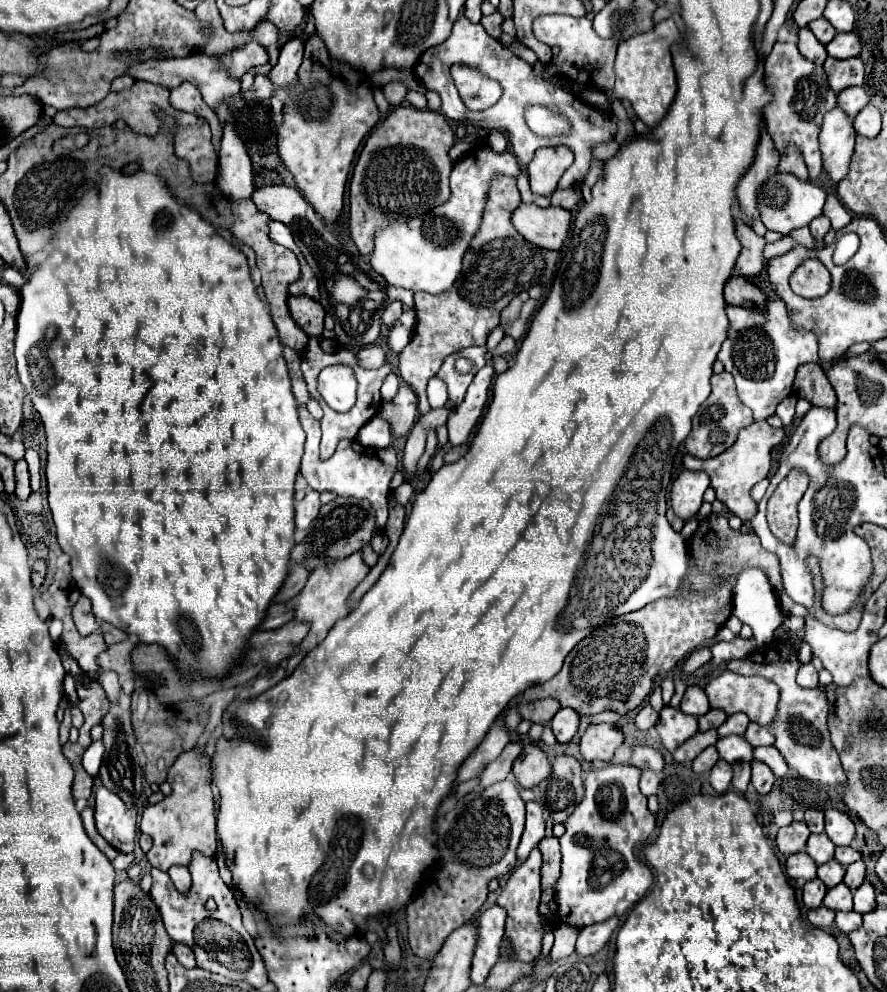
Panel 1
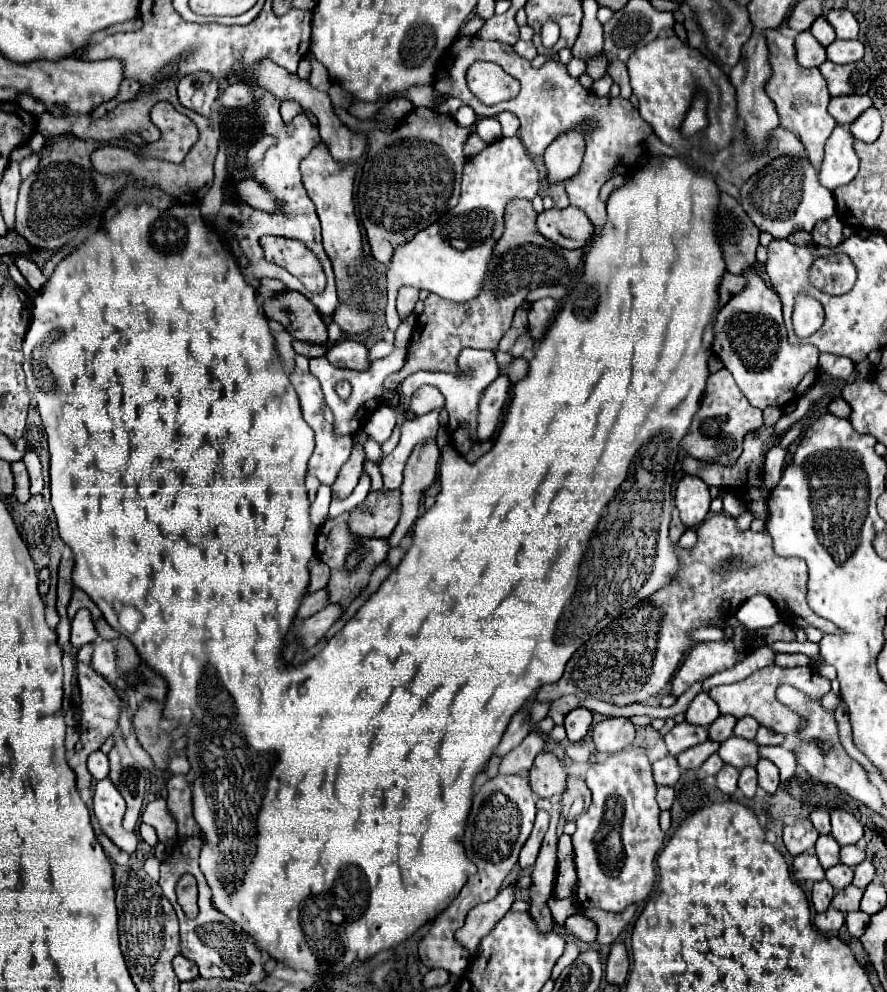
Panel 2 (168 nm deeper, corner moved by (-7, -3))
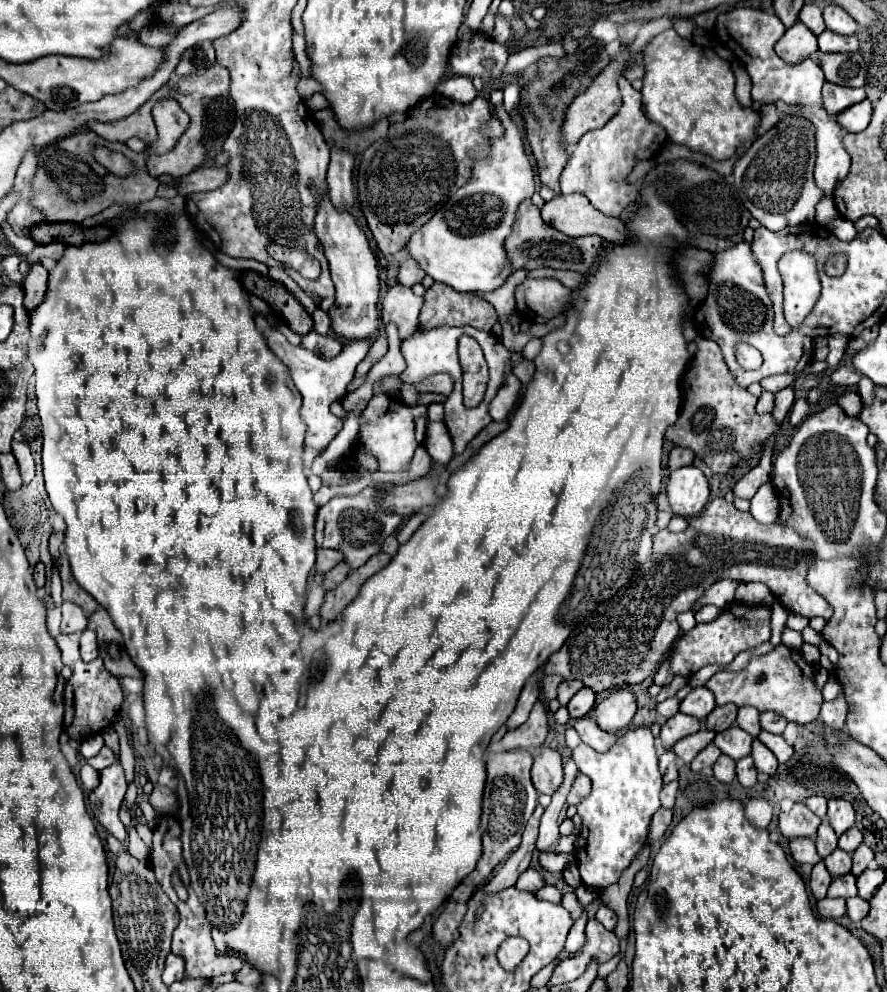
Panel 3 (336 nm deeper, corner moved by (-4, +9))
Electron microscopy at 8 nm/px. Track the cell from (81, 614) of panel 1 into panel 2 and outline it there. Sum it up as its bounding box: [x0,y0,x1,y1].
[71,608,97,648]

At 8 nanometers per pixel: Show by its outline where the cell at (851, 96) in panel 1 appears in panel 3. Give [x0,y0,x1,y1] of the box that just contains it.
[822,82,866,116]

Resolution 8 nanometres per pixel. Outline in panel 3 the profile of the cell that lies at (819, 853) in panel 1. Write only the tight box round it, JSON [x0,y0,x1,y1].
[816,820,838,858]

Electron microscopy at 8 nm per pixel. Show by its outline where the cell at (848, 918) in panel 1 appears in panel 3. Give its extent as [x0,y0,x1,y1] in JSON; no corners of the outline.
[846,896,870,922]

